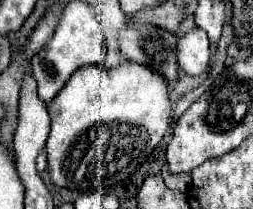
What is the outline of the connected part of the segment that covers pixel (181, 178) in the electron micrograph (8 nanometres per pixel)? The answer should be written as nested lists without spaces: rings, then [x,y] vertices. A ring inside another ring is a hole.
[[[166,164],[162,166],[162,176],[164,176],[164,182],[166,182],[166,186],[168,186],[168,188],[182,190],[182,192],[186,192],[186,190],[188,190],[188,186],[190,186],[190,182],[192,182],[192,176],[190,176],[190,172],[172,174],[172,172],[168,170],[168,166],[166,166]]]

